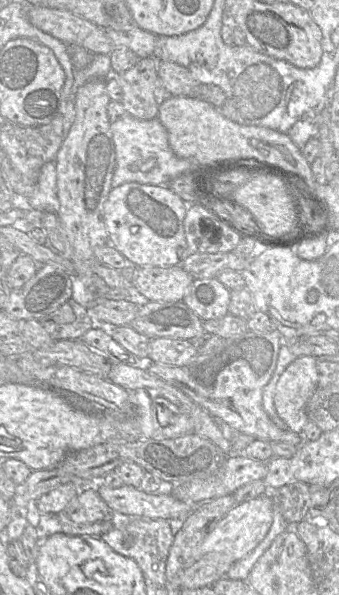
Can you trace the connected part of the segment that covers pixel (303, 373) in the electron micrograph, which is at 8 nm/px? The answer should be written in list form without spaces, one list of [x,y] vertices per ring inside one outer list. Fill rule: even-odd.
[[[314,356],[297,357],[288,365],[277,383],[275,409],[288,428],[297,434],[302,434],[309,420],[306,405],[317,383],[317,358]]]

